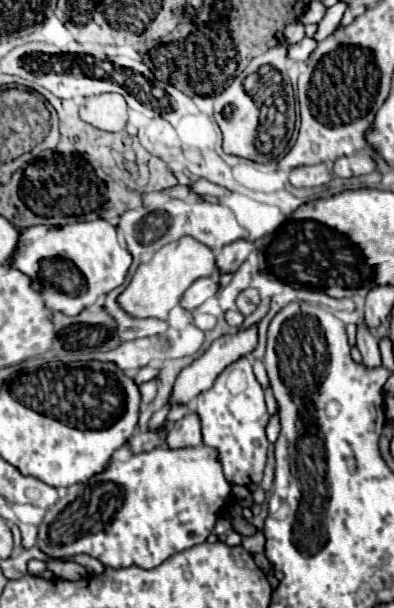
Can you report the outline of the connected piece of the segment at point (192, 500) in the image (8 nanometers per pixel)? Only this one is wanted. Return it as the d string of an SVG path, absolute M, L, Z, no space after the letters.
M123 445L113 453L101 473L93 475L85 483L69 487L67 493L49 507L43 523L39 525L37 545L41 547L41 551L55 559L87 553L99 559L105 567L113 569L125 569L133 565L141 569L153 569L171 555L205 543L215 527L219 509L225 505L231 493L233 485L225 479L219 453L213 447L199 445L171 449L163 445L133 455L129 447Z

